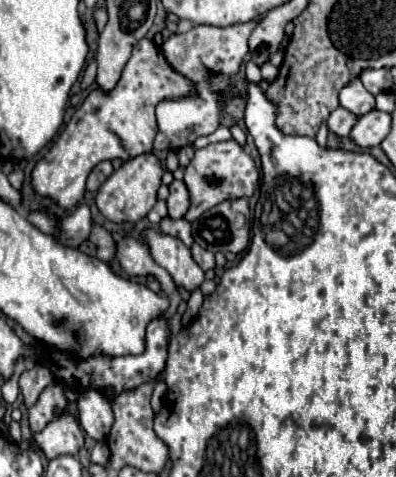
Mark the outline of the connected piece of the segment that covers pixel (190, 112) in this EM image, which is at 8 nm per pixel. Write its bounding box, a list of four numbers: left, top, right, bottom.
[153,20,257,150]

